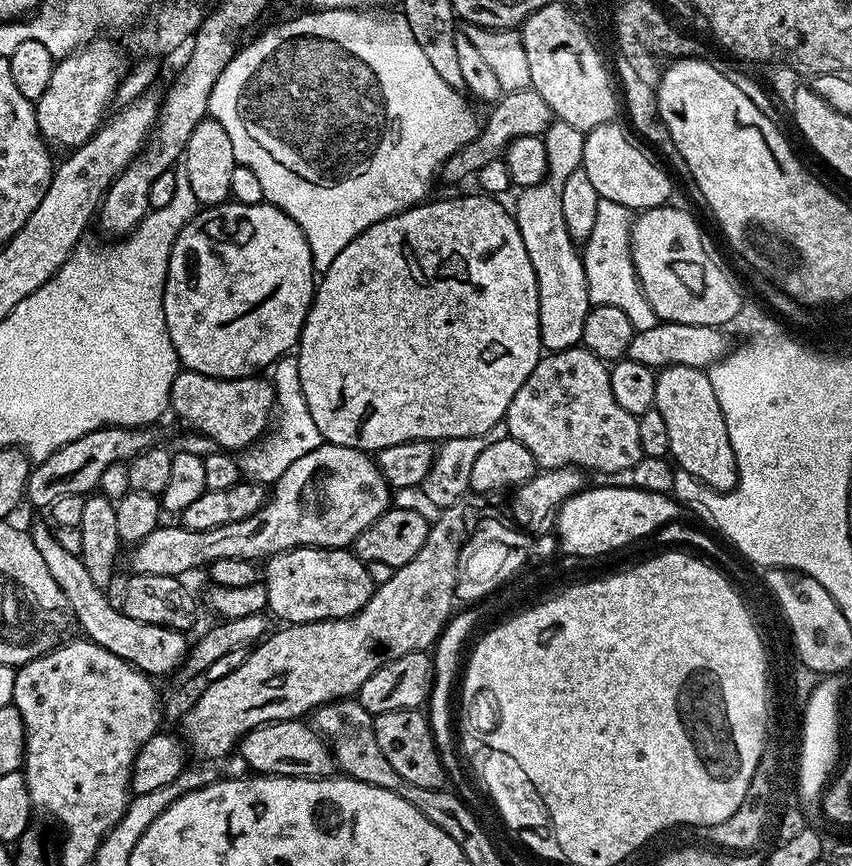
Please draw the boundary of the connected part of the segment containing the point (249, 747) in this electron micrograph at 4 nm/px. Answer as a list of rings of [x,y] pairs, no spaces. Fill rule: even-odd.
[[[300,718],[258,725],[241,737],[238,752],[246,758],[249,769],[262,776],[293,776],[319,780],[331,777],[338,768],[327,740],[311,723]]]

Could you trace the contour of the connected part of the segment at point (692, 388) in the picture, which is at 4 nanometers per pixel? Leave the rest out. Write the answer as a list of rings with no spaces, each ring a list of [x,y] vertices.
[[[672,364],[669,368],[659,369],[656,378],[656,403],[654,406],[658,410],[658,414],[662,414],[662,418],[666,422],[666,431],[670,437],[668,456],[674,461],[675,467],[679,469],[683,475],[694,477],[695,480],[702,482],[706,487],[715,490],[715,492],[731,492],[738,482],[738,466],[734,458],[734,446],[730,446],[730,434],[726,430],[726,418],[722,414],[722,406],[718,406],[718,394],[714,394],[714,386],[710,382],[707,371],[703,368],[691,368],[685,364]]]

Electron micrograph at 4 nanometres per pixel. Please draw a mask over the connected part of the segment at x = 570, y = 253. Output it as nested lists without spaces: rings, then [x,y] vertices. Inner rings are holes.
[[[555,119],[543,137],[547,174],[542,182],[519,191],[514,215],[538,282],[541,347],[548,352],[560,352],[562,349],[575,348],[582,342],[586,314],[592,307],[583,257],[566,228],[562,209],[562,193],[566,181],[584,163],[582,153],[585,149],[585,133],[569,123]]]

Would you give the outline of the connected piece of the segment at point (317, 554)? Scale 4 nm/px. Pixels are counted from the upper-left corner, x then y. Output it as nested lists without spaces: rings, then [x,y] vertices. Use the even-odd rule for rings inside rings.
[[[291,548],[270,556],[262,568],[262,583],[268,591],[267,611],[285,625],[346,620],[366,606],[374,591],[368,565],[348,548]]]

